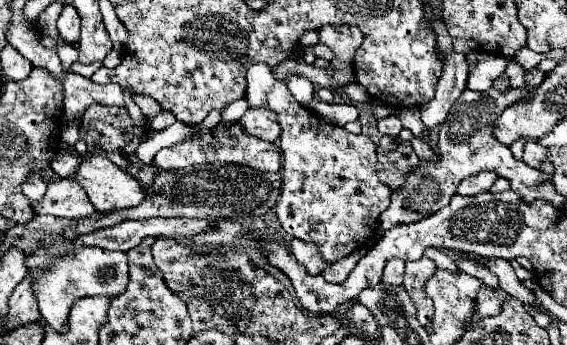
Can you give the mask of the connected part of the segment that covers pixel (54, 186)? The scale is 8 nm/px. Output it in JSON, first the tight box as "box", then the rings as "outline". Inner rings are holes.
{"box":[32,178,96,220],"outline":[[[60,178],[50,182],[44,198],[36,206],[32,206],[32,210],[36,214],[64,216],[72,220],[82,220],[88,218],[88,214],[96,212],[86,190],[72,178]]]}

